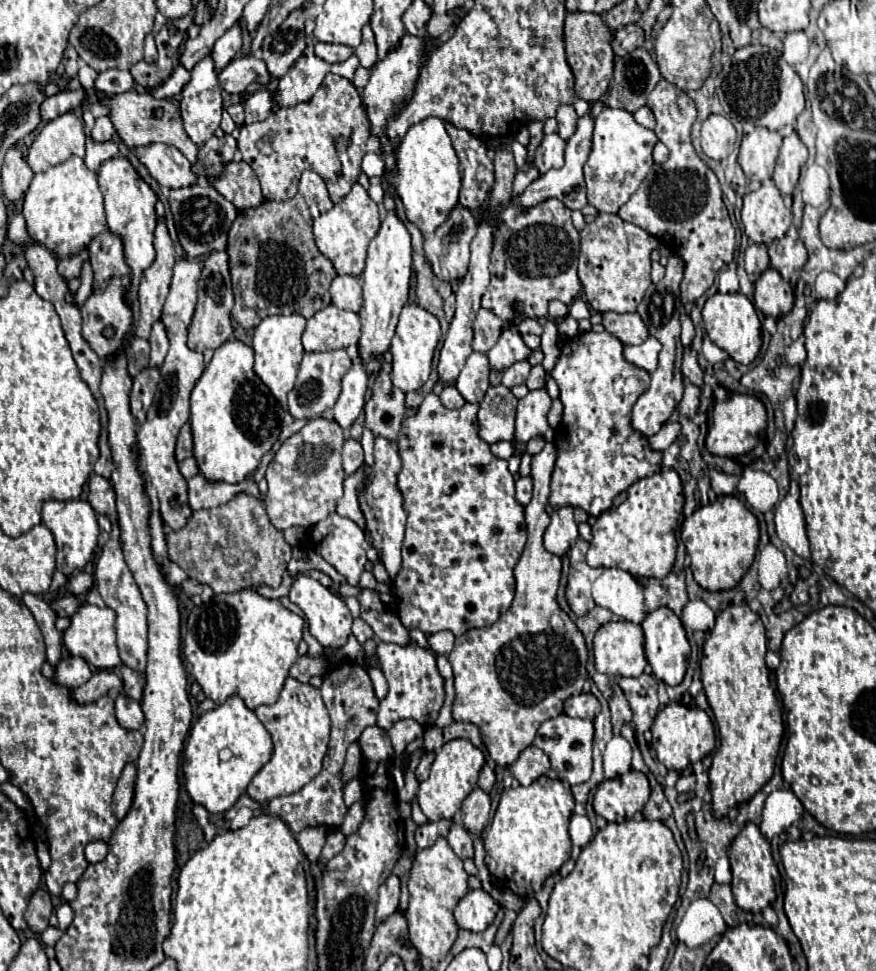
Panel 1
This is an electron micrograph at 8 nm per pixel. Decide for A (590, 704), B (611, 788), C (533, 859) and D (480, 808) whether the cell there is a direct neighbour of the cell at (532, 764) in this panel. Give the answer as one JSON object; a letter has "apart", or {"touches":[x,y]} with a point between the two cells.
{"A":"apart","B":"apart","C":{"touches":[531,782]},"D":"apart"}

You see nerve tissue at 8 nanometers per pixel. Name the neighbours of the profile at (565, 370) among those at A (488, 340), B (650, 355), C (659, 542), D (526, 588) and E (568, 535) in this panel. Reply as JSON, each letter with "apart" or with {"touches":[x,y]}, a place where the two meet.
{"A":"apart","B":{"touches":[632,363]},"C":{"touches":[605,510]},"D":{"touches":[552,471]},"E":{"touches":[564,505]}}

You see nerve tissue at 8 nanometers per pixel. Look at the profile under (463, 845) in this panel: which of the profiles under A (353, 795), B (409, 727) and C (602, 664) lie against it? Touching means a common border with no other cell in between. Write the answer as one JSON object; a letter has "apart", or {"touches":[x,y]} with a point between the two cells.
{"A":"apart","B":"apart","C":"apart"}

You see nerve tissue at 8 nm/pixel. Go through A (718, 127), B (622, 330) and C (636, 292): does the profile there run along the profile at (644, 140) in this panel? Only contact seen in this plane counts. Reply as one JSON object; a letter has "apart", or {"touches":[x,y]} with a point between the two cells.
{"A":"apart","B":"apart","C":{"touches":[608,212]}}

